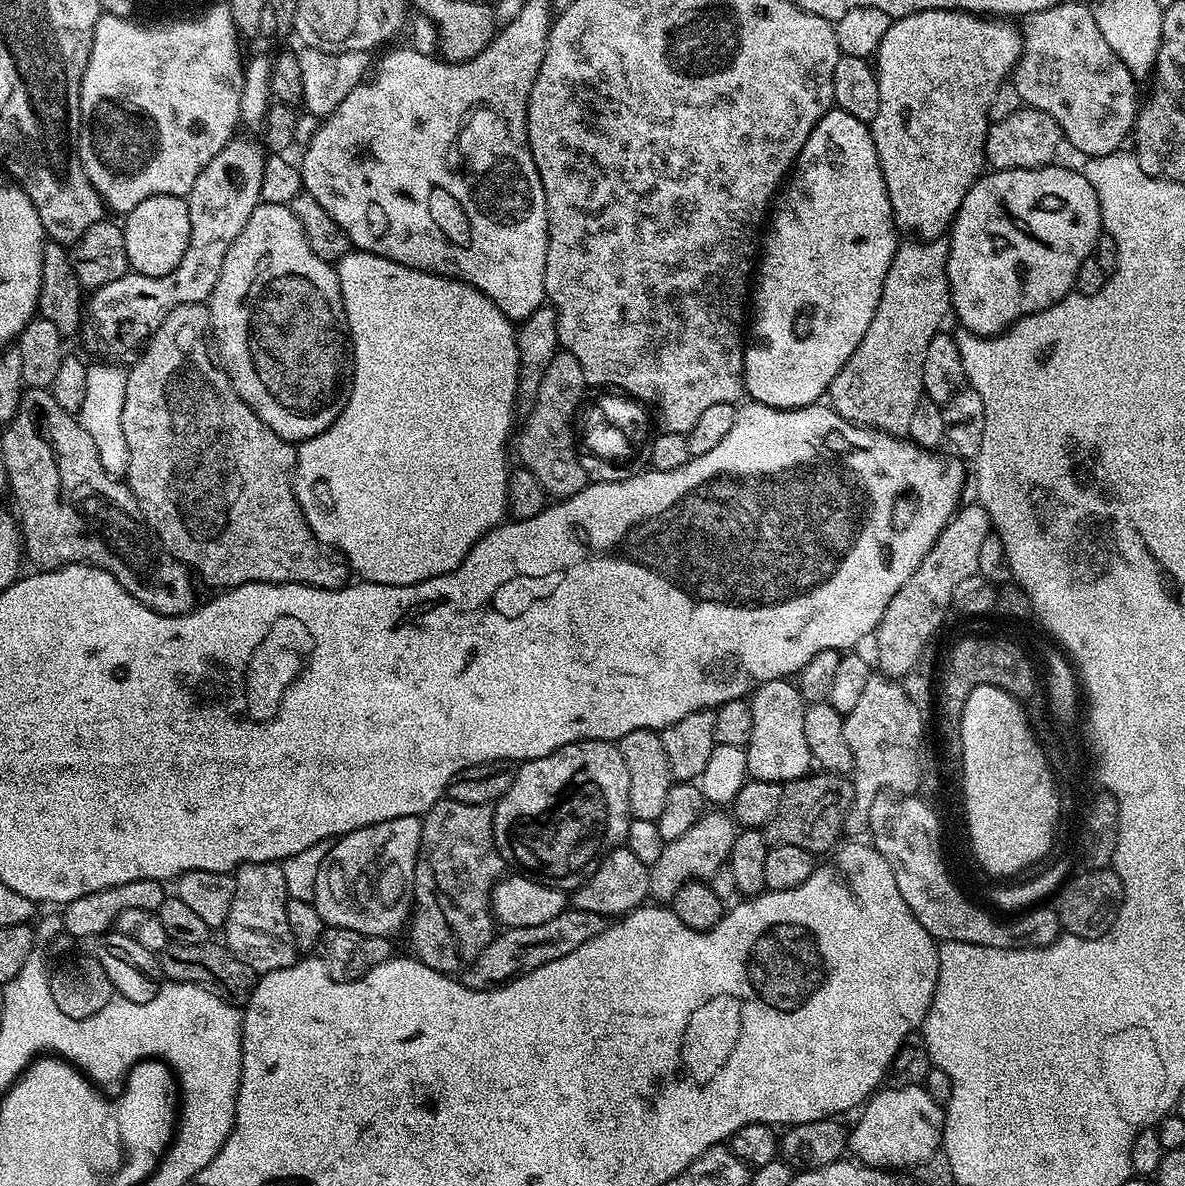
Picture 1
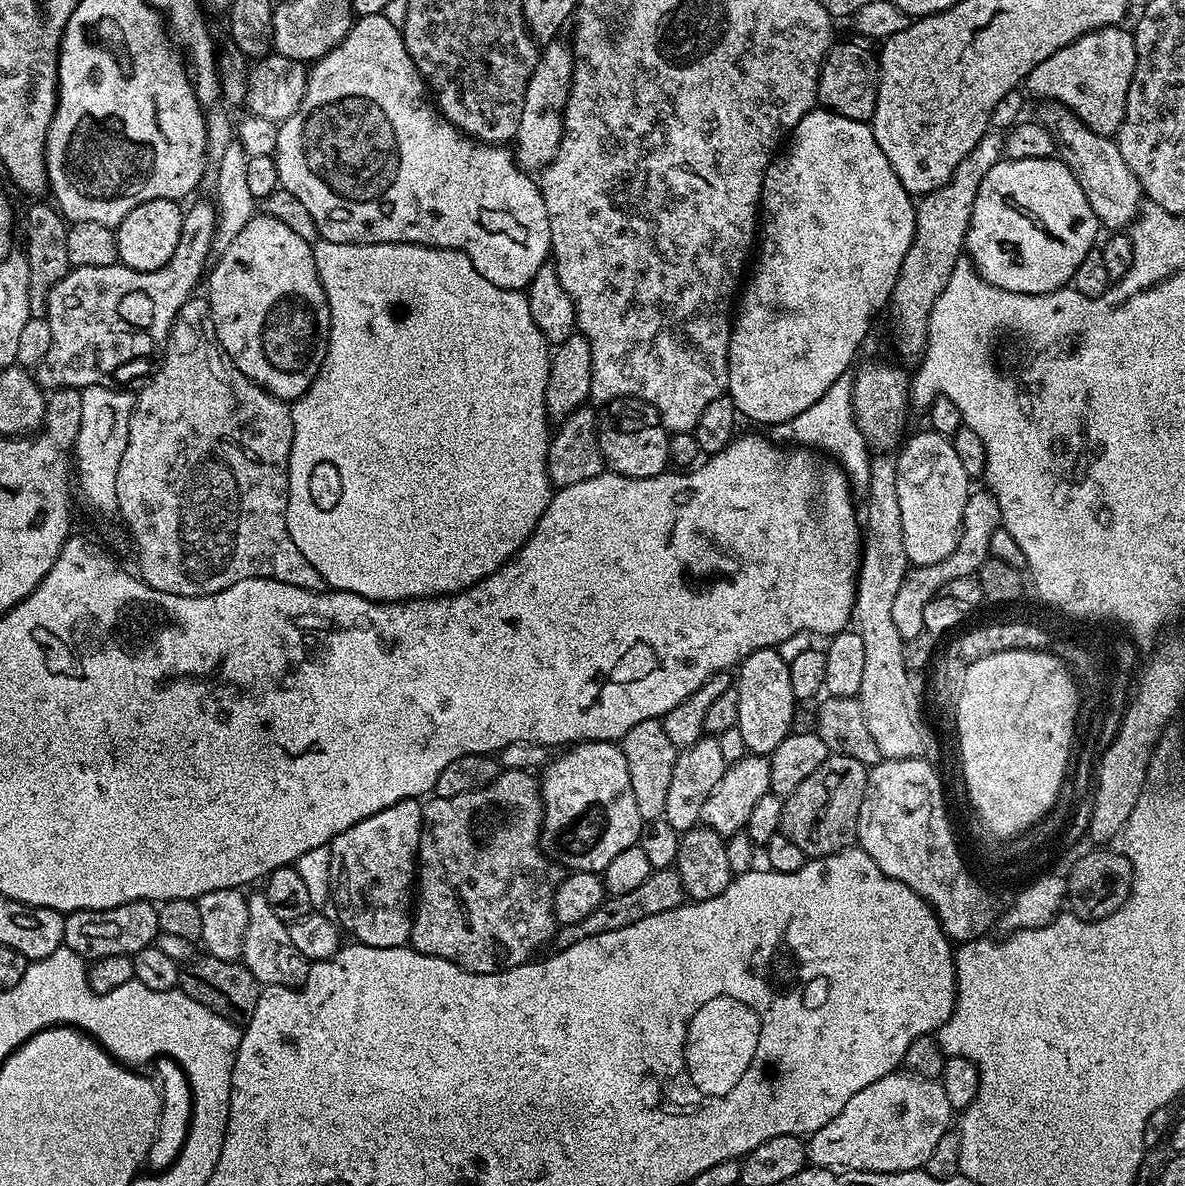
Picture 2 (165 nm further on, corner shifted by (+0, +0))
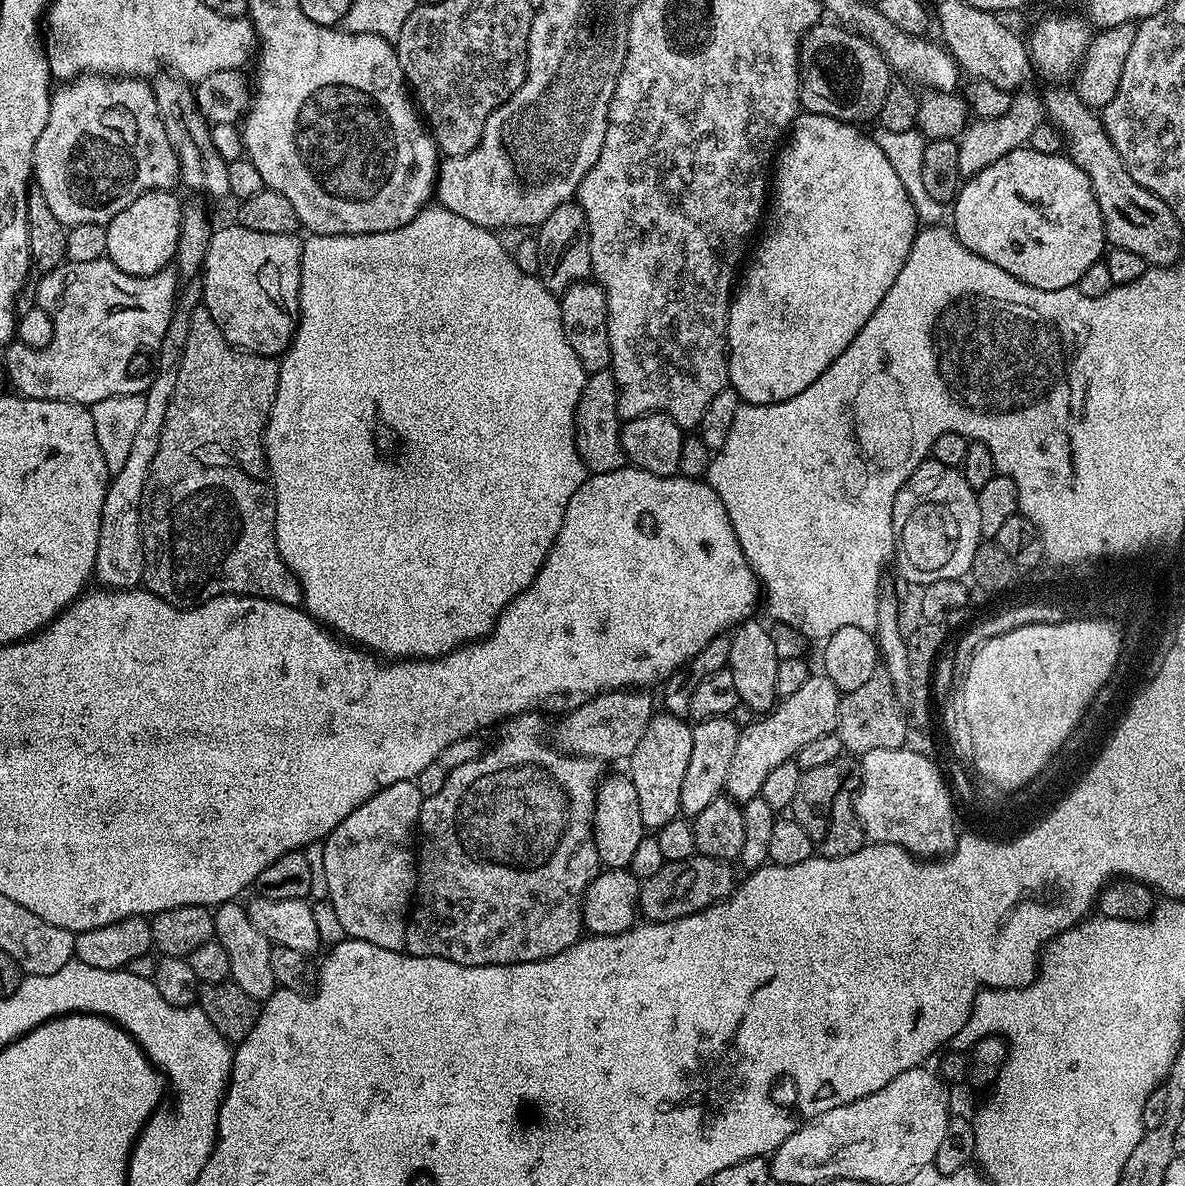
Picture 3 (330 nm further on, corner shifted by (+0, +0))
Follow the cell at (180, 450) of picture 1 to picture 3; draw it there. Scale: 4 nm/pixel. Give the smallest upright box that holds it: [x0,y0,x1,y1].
[140,306,303,608]

